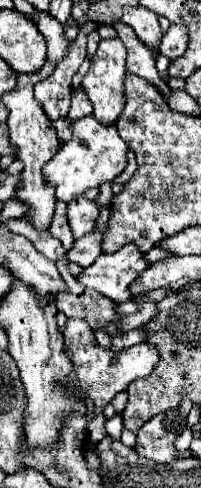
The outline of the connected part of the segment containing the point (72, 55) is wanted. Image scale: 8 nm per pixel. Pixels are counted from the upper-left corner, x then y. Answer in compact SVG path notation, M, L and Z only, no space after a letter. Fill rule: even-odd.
M80 31L70 43L66 57L56 65L54 73L34 87L34 97L40 101L50 121L64 117L70 109L72 77L86 57L86 37L88 35Z

